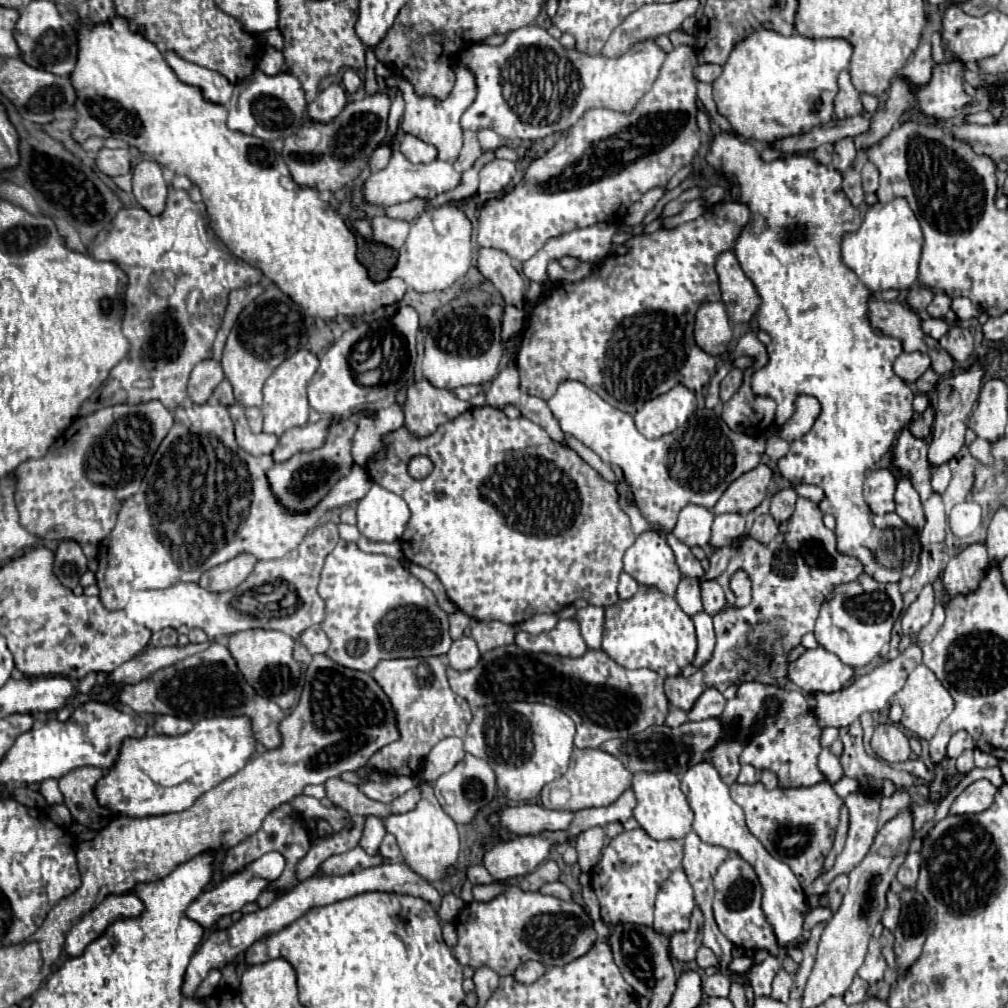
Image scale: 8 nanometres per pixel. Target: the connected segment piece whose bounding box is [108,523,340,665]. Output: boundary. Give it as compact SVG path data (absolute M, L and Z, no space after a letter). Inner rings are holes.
M324 523L316 527L312 533L308 533L302 543L292 549L282 559L272 561L258 561L254 567L254 573L236 589L228 593L210 593L202 589L198 583L176 583L168 589L156 589L156 591L132 591L126 609L108 609L108 611L124 611L126 619L150 629L150 633L162 631L166 627L178 629L180 625L188 625L202 629L212 643L224 641L228 635L262 627L262 629L276 629L294 639L294 659L298 663L308 665L312 661L310 651L300 643L300 631L306 631L308 627L322 623L326 615L326 603L318 595L318 579L320 569L324 565L326 555L336 547L338 543L338 525L336 523ZM262 585L272 585L274 591L260 595L254 589Z

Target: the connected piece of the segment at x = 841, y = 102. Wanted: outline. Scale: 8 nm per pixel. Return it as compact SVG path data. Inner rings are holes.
M842 71L840 77L838 77L838 95L836 95L836 101L834 101L834 109L836 109L836 117L838 119L848 119L848 117L854 117L854 115L860 115L864 109L862 109L862 103L860 103L860 93L856 91L856 87L852 85L850 81L850 75L848 71Z

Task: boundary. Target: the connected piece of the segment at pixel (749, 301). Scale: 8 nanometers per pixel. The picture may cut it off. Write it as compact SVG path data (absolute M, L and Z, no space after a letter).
M726 251L716 261L716 273L720 277L722 301L726 305L732 323L748 323L758 311L762 299L754 283L744 275L734 253Z

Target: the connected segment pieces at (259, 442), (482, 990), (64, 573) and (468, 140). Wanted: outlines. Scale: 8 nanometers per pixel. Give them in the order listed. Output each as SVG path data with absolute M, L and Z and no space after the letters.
M234 403L230 407L226 407L232 421L234 421L234 427L236 427L236 441L238 445L250 453L250 455L266 455L274 449L278 437L276 435L268 435L268 433L258 433L254 435L248 427L248 421L244 417L244 407L240 403Z
M480 967L480 969L476 969L476 973L474 973L474 985L476 985L476 993L478 993L478 999L482 1001L482 1005L490 999L490 995L496 991L496 987L498 987L498 975L492 971L492 969L488 969L488 967Z
M62 541L54 551L54 575L64 587L74 589L86 573L86 557L76 541Z
M464 131L464 147L462 147L460 157L454 163L454 169L460 171L460 173L470 169L476 163L476 159L480 159L482 155L484 155L484 149L480 147L476 133L474 131Z

